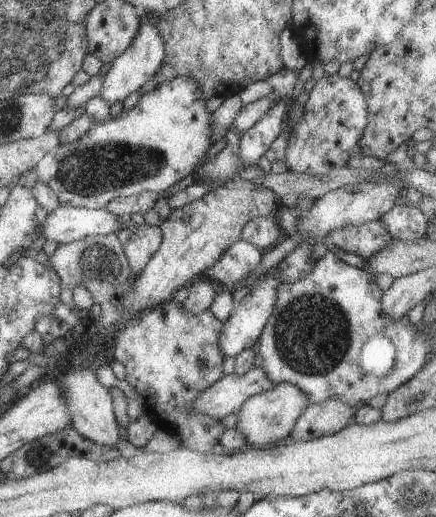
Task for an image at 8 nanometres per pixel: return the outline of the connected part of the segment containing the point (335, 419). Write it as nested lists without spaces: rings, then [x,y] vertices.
[[[337,398],[309,404],[296,419],[287,441],[309,440],[335,433],[347,425],[347,419],[355,415],[361,406],[343,403]]]

